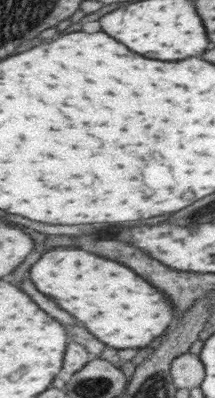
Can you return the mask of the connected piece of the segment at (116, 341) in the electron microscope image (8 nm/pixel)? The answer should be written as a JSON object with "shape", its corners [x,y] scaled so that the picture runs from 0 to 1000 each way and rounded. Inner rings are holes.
{"shape":[[[237,628],[200,638],[144,673],[144,704],[200,739],[367,799],[460,854],[526,874],[674,874],[758,844],[814,804],[805,759],[740,724],[609,673],[395,628]]]}

